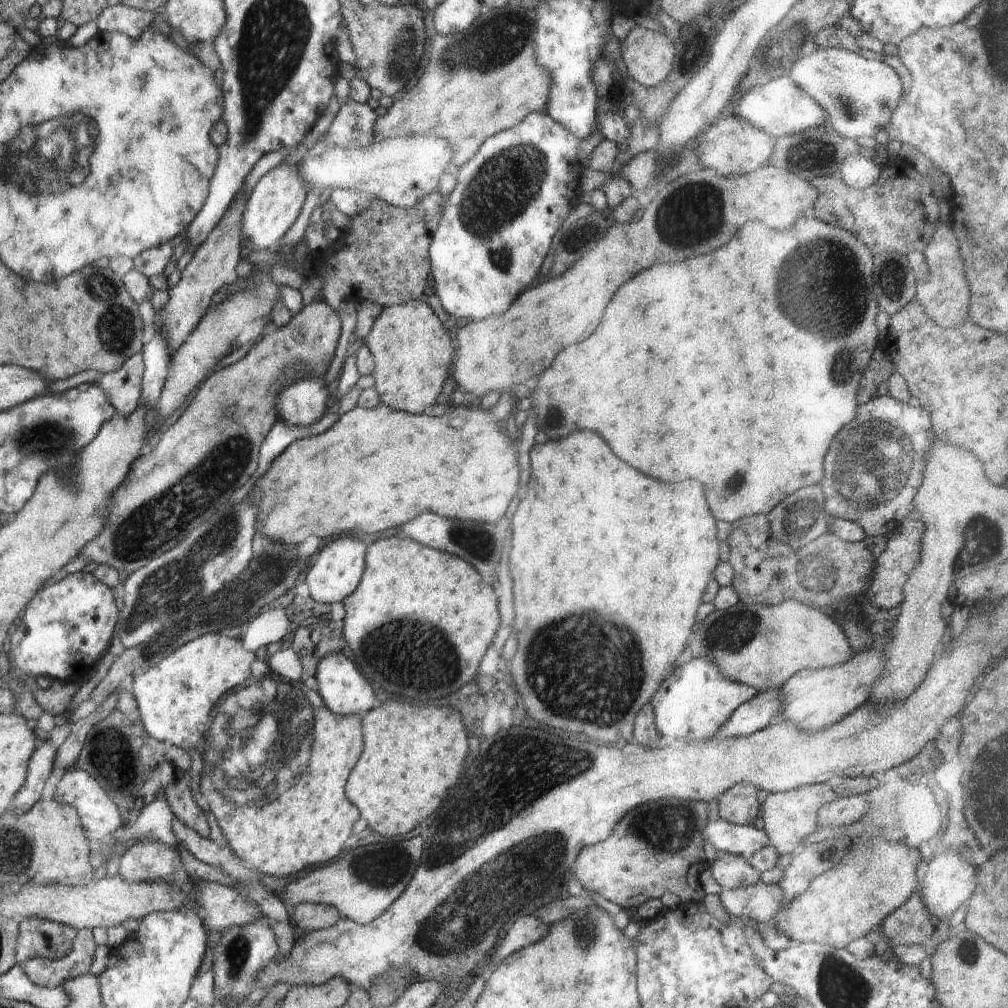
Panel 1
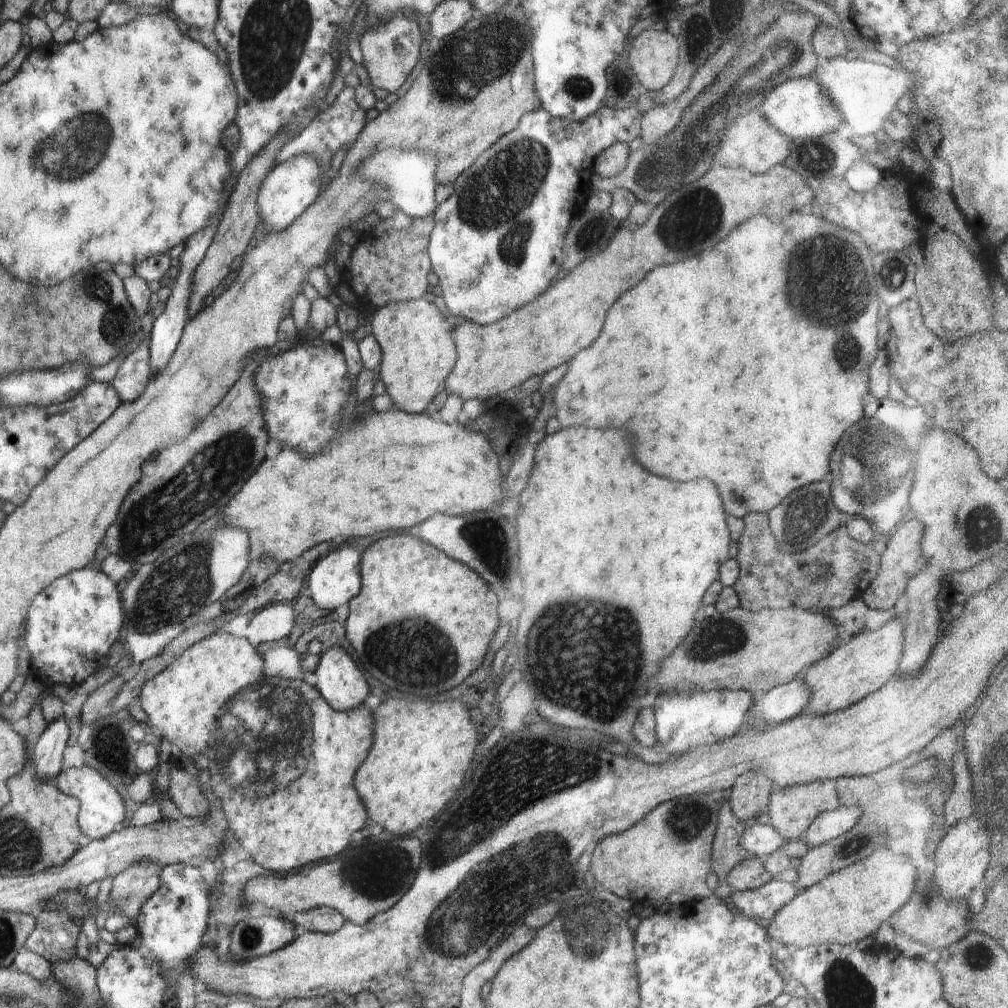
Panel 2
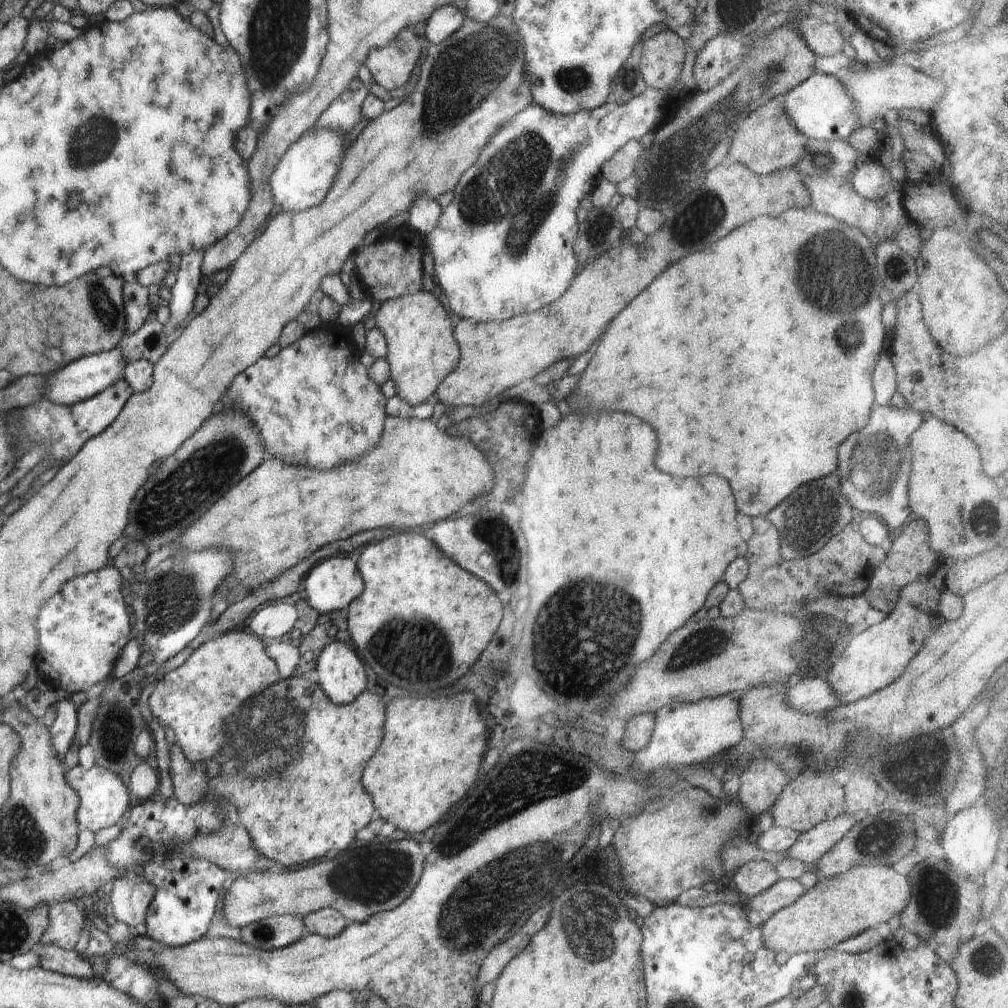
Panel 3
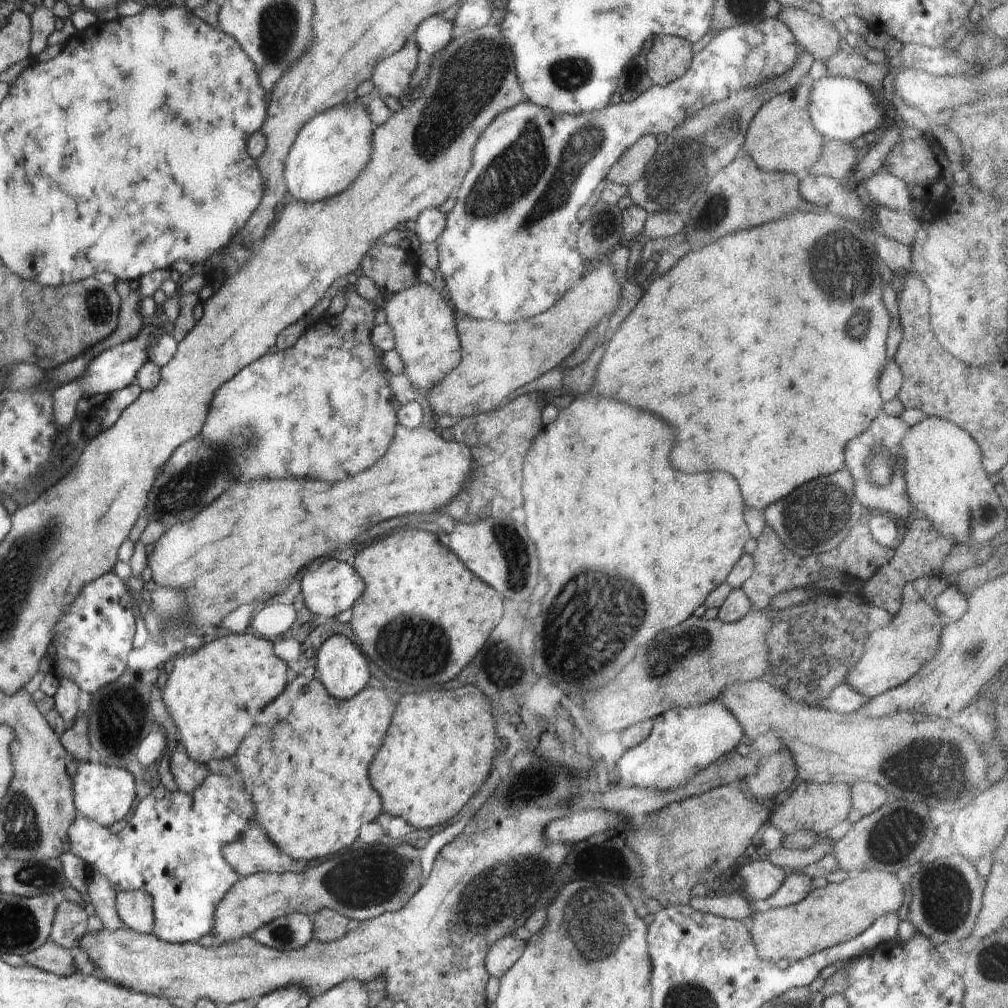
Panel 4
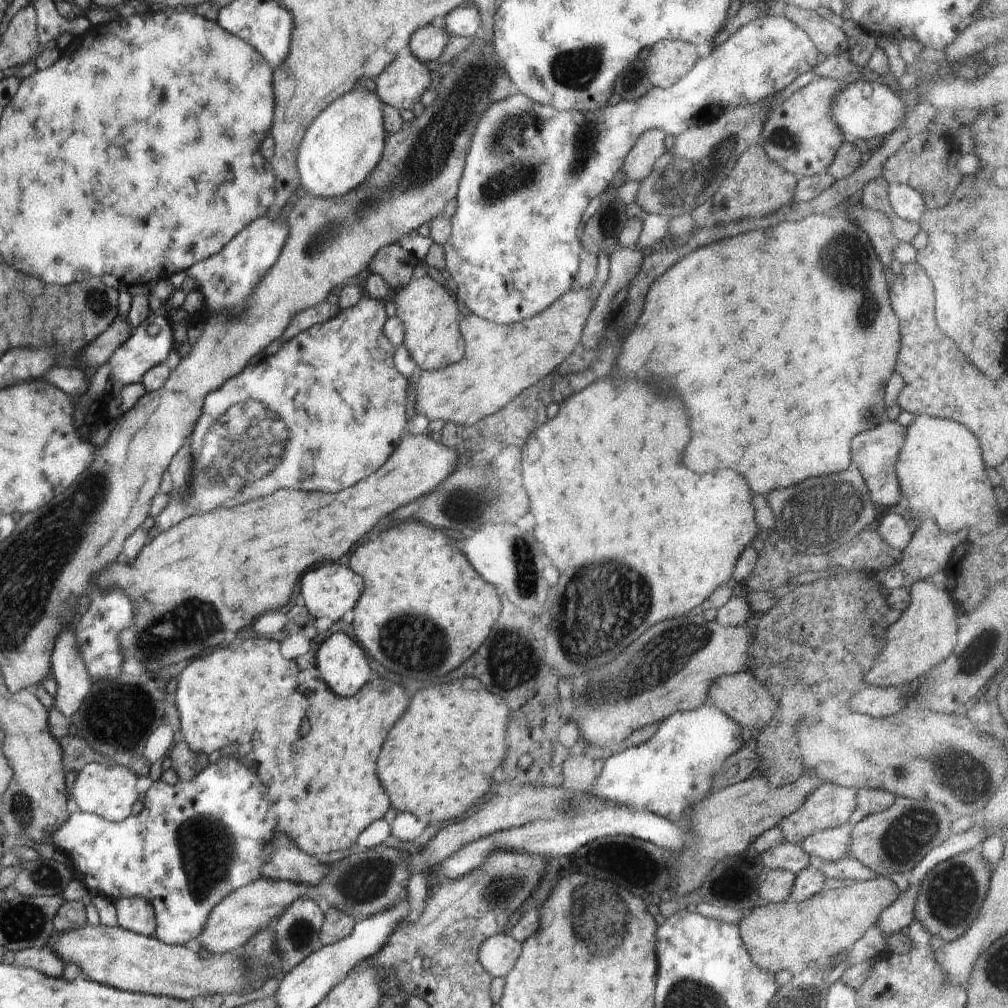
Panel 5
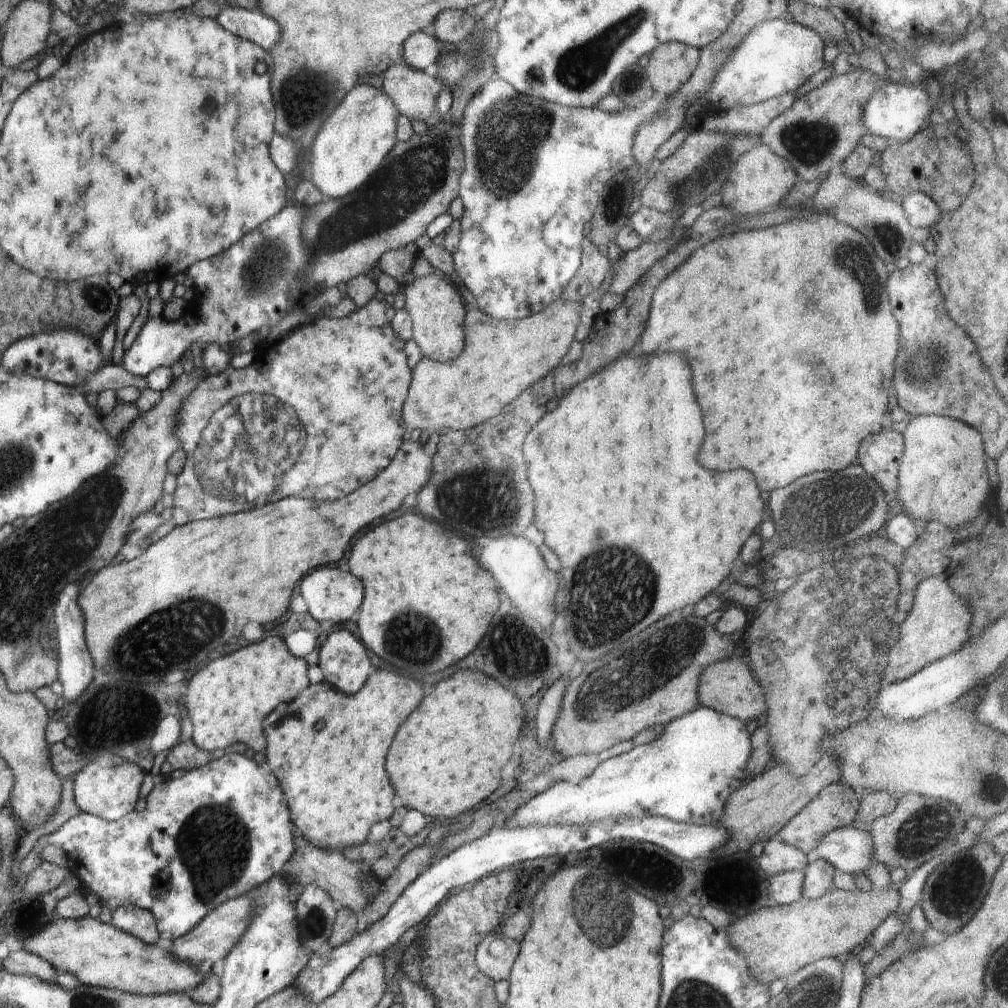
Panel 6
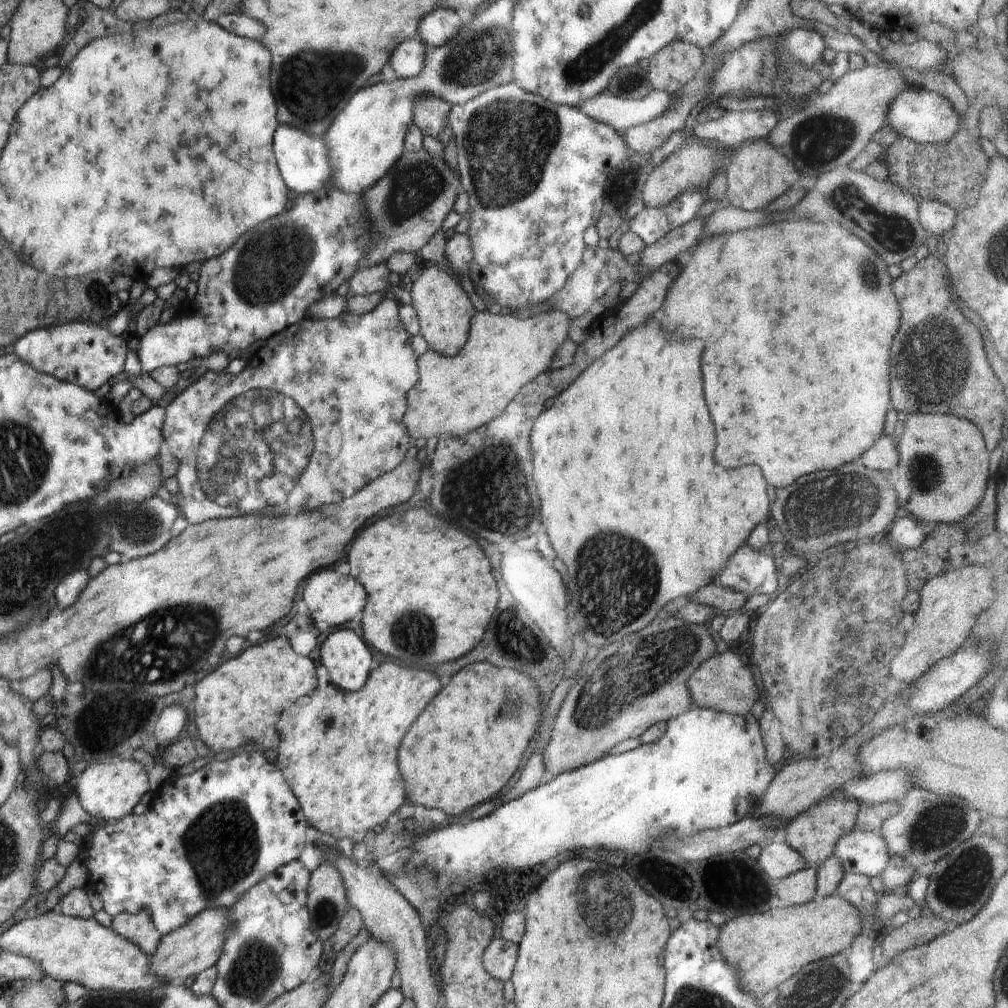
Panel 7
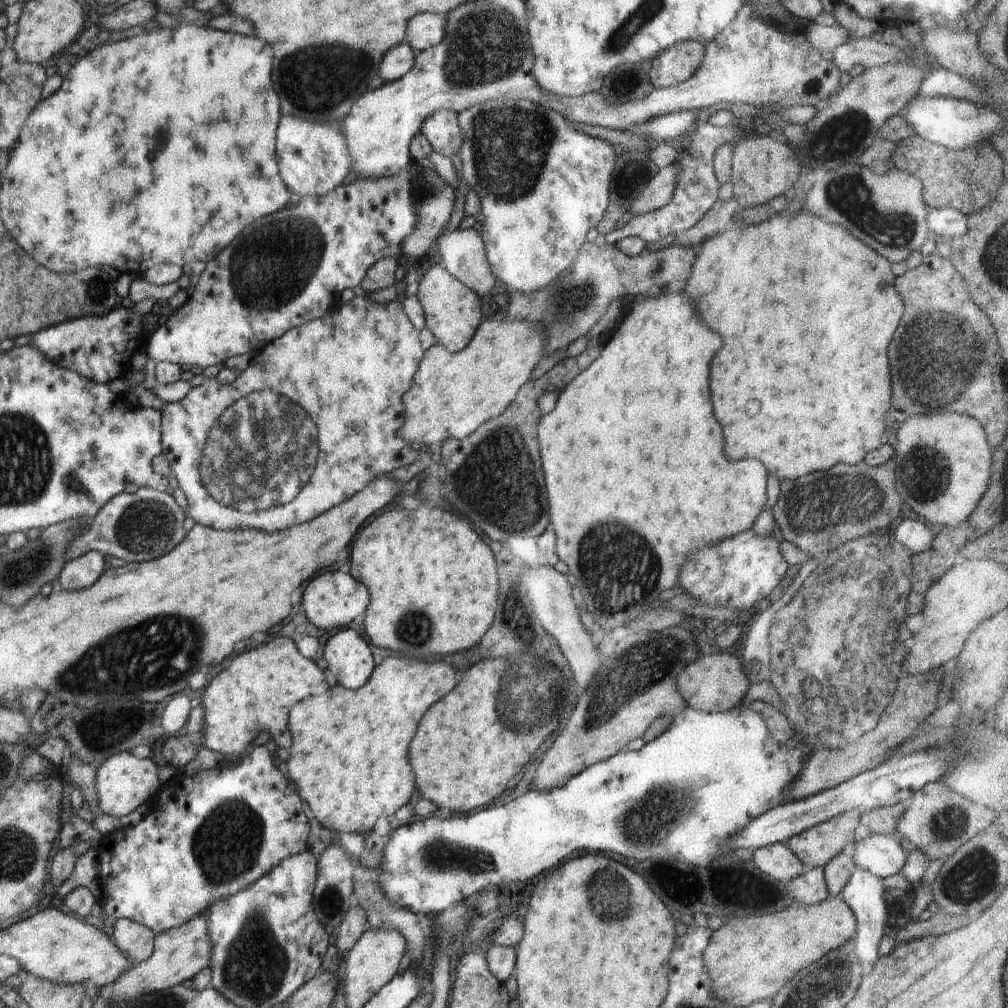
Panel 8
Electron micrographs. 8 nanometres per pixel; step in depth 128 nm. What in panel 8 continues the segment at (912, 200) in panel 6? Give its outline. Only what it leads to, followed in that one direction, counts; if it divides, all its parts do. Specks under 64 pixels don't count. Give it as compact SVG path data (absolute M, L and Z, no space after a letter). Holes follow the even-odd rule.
M952 207L930 208L926 216L926 224L932 232L948 236L948 238L958 238L966 234L968 230L968 215L961 213Z

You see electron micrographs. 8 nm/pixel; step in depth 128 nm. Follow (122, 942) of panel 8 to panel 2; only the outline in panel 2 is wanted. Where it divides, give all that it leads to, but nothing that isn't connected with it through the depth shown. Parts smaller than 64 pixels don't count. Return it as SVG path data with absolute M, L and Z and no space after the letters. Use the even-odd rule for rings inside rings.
M143 861L131 865L116 875L110 893L110 910L112 910L112 915L124 914L128 916L130 920L136 920L142 910L144 902L160 887L161 881L159 875L163 868L164 867L159 866L153 861L151 863Z

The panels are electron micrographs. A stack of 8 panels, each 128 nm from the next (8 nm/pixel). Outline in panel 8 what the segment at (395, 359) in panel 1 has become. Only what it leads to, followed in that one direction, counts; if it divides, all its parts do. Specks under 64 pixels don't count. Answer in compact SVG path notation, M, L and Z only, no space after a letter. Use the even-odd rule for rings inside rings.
M441 264L428 268L419 281L420 287L415 296L424 308L425 327L434 334L436 342L442 344L446 350L460 352L472 340L485 317L482 314L481 298L472 288L456 280Z

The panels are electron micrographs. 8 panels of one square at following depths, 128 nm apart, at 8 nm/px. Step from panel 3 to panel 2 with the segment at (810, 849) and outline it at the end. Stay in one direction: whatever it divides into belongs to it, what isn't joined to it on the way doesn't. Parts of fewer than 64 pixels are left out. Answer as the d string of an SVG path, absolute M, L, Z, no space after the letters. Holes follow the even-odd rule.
M840 806L840 810L830 810L830 812L822 812L816 816L806 833L802 836L806 840L806 844L812 846L821 846L824 842L852 830L856 826L860 818L860 810L858 808L846 808Z

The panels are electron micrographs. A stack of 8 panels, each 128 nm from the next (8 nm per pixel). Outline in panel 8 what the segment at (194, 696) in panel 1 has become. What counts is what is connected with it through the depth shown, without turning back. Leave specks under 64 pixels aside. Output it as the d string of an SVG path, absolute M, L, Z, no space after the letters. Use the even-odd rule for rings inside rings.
M274 638L262 648L246 650L240 656L236 656L224 672L212 678L212 682L202 694L204 747L223 755L242 754L246 746L256 738L258 732L268 730L280 748L288 748L290 746L290 732L288 732L288 720L286 720L288 708L306 696L312 696L316 692L326 692L326 688L328 686L324 682L322 670L312 660L306 660L304 656L300 656L300 652L296 650L290 638Z

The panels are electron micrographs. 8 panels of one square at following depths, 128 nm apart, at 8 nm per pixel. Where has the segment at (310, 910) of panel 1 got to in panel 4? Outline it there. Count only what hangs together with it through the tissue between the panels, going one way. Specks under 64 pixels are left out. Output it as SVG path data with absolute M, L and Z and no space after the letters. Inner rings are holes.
M322 909L312 917L312 936L318 942L332 942L346 936L358 923L332 909Z

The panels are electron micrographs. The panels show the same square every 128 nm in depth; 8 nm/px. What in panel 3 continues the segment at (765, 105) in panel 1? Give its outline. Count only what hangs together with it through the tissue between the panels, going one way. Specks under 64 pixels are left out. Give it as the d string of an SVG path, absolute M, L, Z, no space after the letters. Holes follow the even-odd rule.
M816 72L800 86L789 90L782 98L784 112L788 114L796 130L808 139L848 142L848 136L863 126L862 120L856 116L854 98L836 76Z

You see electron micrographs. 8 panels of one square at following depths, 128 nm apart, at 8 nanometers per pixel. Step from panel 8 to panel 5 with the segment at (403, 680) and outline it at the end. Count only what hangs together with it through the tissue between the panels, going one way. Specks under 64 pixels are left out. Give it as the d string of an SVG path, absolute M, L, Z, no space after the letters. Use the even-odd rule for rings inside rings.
M376 677L368 681L356 696L350 698L335 694L321 678L306 680L296 688L296 692L290 696L288 702L290 704L284 704L284 708L286 706L290 710L302 708L306 712L306 718L310 722L310 732L306 736L300 736L300 740L296 736L290 738L288 732L258 732L264 738L258 736L256 740L256 732L254 732L252 752L248 754L247 763L268 790L268 798L272 800L277 812L276 831L286 834L302 852L321 858L330 852L340 852L350 848L356 843L360 832L374 820L382 818L384 812L390 808L388 796L376 778L374 760L378 758L386 732L406 710L408 700L398 684L388 680L378 680Z

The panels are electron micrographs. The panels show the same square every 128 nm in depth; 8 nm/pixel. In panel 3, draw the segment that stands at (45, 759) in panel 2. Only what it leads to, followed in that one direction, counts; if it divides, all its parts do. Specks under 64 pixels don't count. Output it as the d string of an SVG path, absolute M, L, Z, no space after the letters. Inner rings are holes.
M63 698L56 702L56 720L49 728L56 750L60 752L60 758L65 758L73 746L74 736L77 730L77 708L70 698Z

